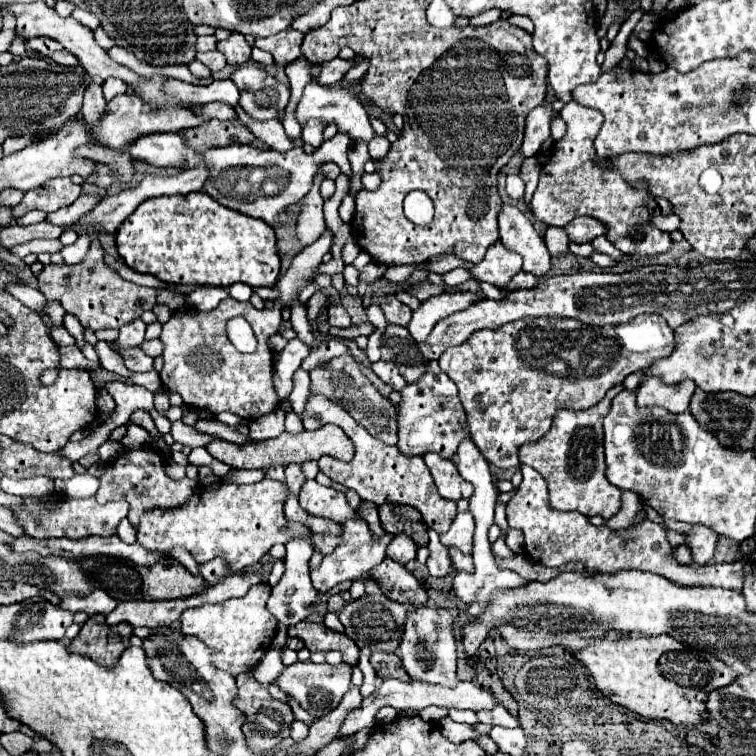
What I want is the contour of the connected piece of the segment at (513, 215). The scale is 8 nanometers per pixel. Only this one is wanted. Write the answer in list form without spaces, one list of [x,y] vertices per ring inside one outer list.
[[[504,205],[498,217],[502,243],[520,253],[524,259],[524,271],[536,277],[544,277],[550,271],[550,253],[544,239],[534,231],[532,221],[512,205]]]

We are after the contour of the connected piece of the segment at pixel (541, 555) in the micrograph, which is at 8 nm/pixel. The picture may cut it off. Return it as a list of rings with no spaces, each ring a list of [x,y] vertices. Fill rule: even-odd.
[[[522,465],[522,483],[518,485],[514,497],[506,505],[508,525],[516,527],[526,537],[526,553],[530,559],[548,565],[560,567],[568,561],[582,561],[586,563],[588,573],[618,573],[622,569],[638,569],[638,571],[652,571],[664,575],[666,579],[680,583],[680,585],[712,585],[724,589],[742,589],[744,583],[744,563],[748,557],[736,563],[716,563],[704,567],[690,567],[678,565],[672,557],[672,545],[666,541],[666,531],[662,525],[652,521],[644,521],[642,527],[628,527],[622,531],[612,531],[606,525],[594,527],[588,519],[576,511],[556,511],[548,507],[548,491],[542,475],[538,475],[532,467]]]

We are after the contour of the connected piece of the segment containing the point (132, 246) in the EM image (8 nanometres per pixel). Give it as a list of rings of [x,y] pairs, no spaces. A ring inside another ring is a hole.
[[[204,191],[172,197],[154,197],[144,201],[120,227],[116,233],[116,245],[120,257],[126,265],[138,273],[150,273],[166,283],[208,283],[230,287],[234,283],[246,283],[254,289],[274,287],[280,273],[280,255],[276,249],[274,229],[254,217],[238,215],[228,211],[228,207],[216,203]]]

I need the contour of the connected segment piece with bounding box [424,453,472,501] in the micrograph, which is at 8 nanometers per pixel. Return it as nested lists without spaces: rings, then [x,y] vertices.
[[[428,453],[424,455],[424,461],[434,477],[434,483],[438,487],[438,493],[444,499],[470,499],[472,495],[472,485],[464,479],[460,479],[460,473],[456,471],[456,465],[452,459],[444,459],[436,453]]]

